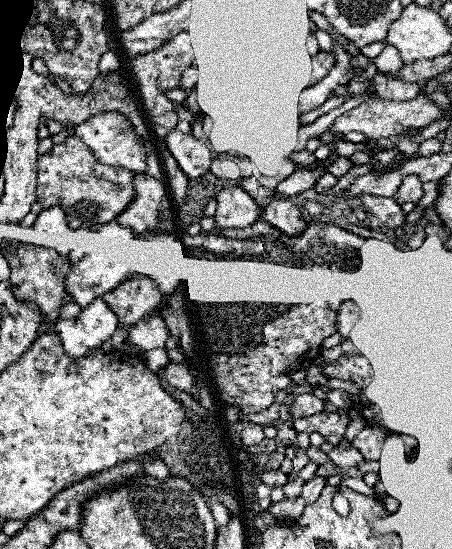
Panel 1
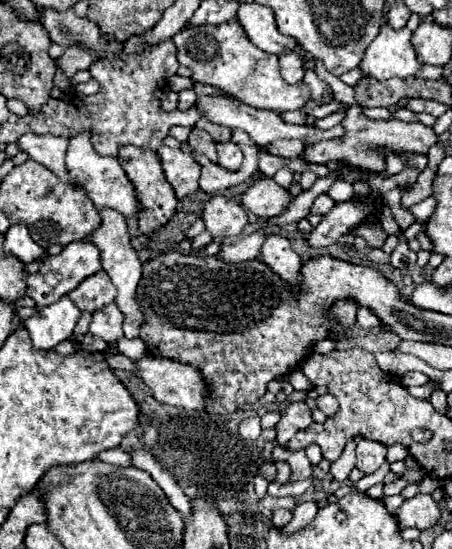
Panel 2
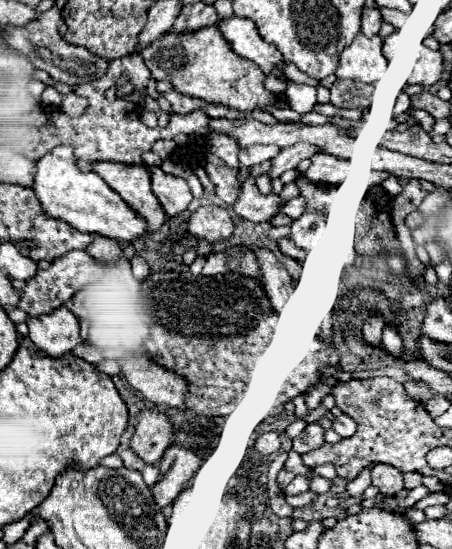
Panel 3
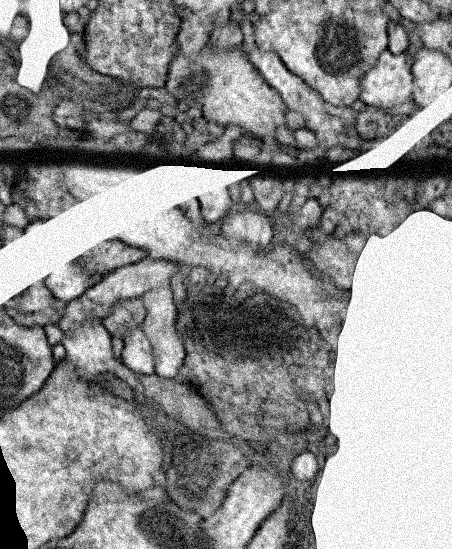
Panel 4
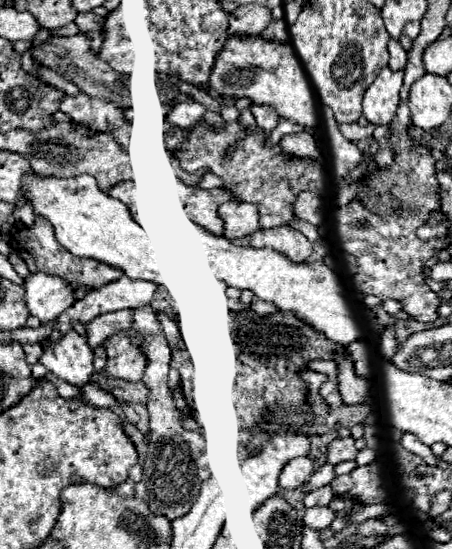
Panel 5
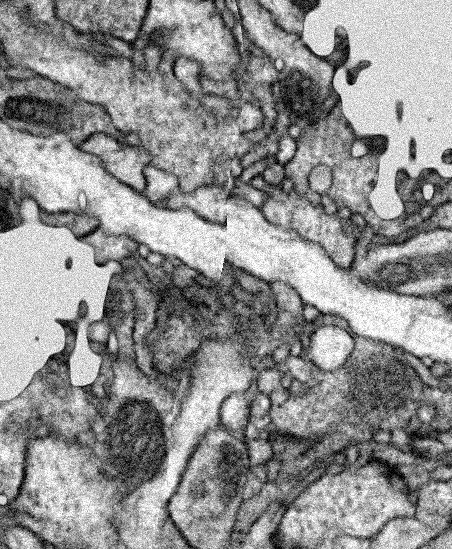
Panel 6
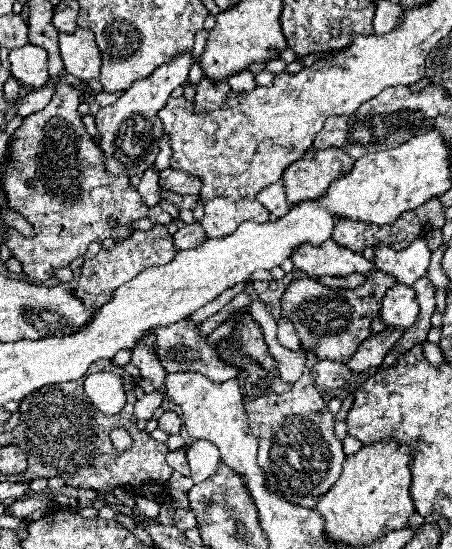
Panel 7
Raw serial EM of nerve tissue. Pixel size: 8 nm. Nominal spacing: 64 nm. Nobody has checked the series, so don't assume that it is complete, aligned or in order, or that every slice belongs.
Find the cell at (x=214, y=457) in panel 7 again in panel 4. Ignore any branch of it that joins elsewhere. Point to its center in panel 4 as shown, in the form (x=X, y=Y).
(x=305, y=467)

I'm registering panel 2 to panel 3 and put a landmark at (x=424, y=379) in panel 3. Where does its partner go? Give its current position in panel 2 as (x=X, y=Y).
(x=398, y=349)

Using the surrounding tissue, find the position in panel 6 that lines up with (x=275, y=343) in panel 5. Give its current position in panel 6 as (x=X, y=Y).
(x=201, y=305)

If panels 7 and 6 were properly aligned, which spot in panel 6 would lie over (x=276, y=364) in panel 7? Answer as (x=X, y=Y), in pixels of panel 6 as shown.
(x=156, y=350)

